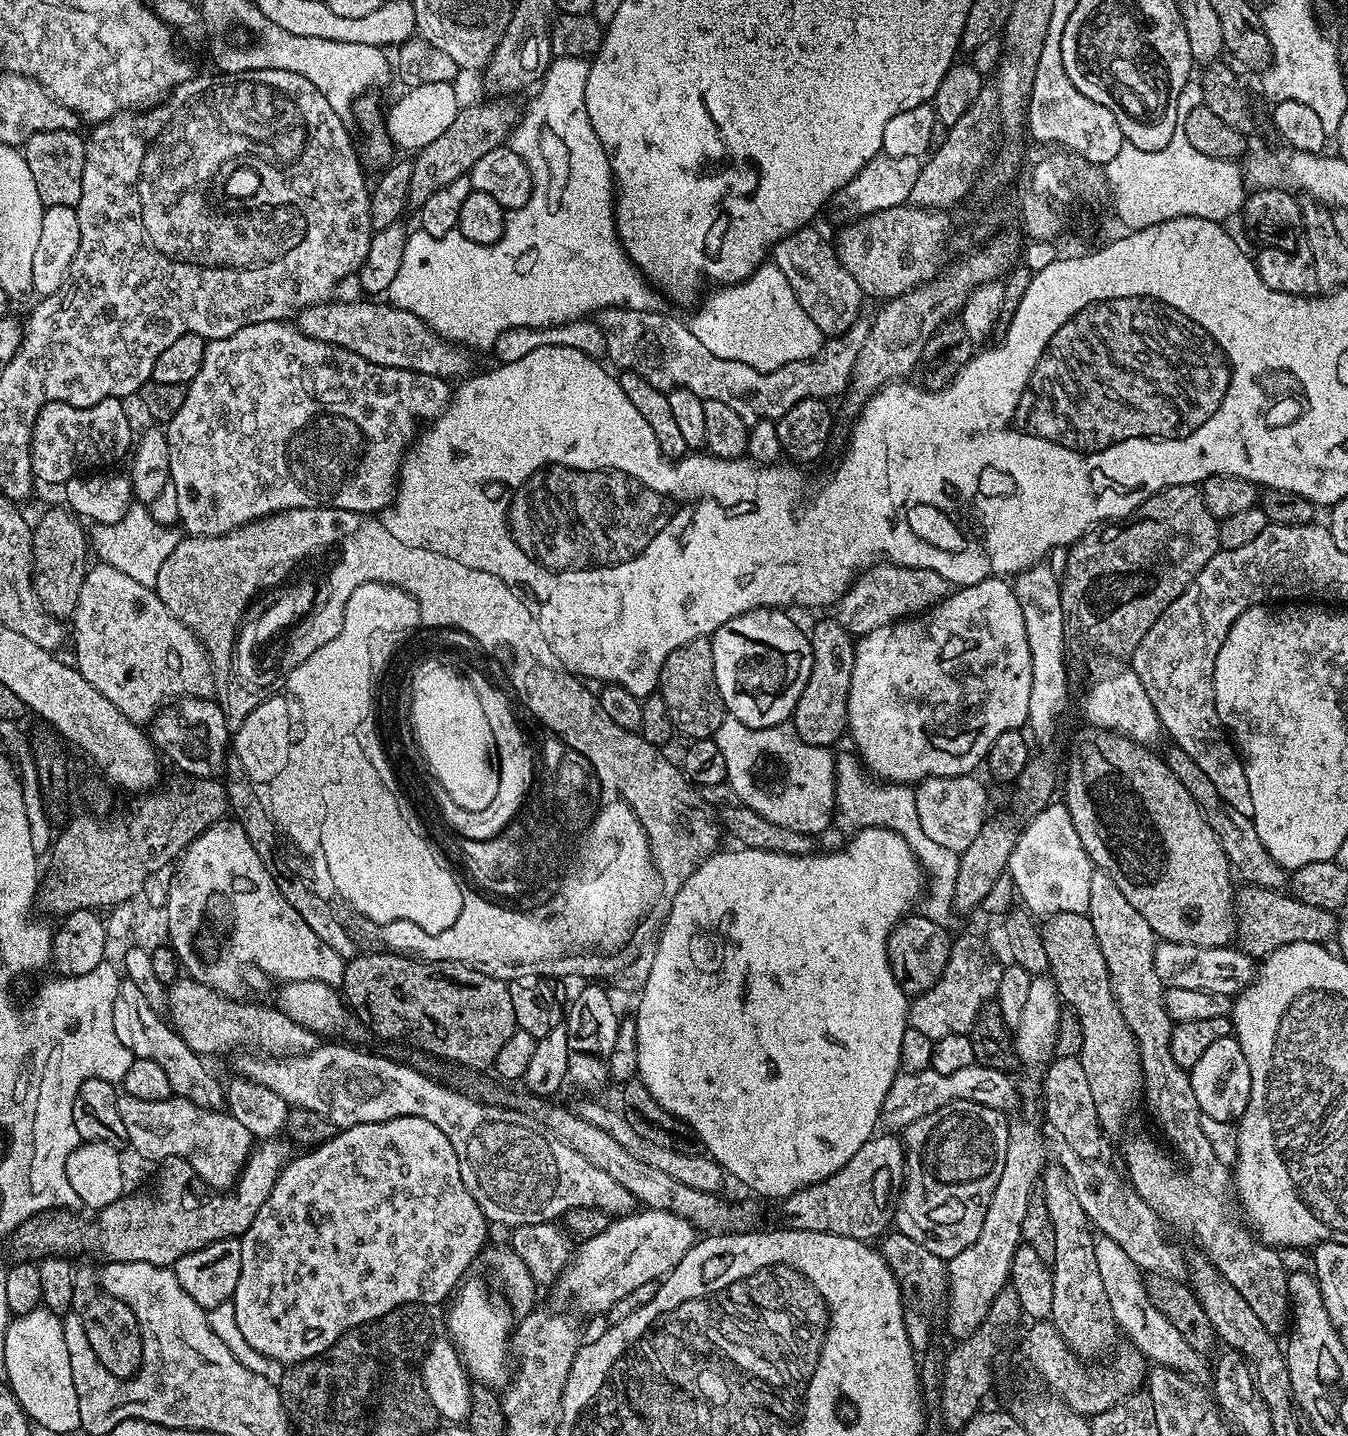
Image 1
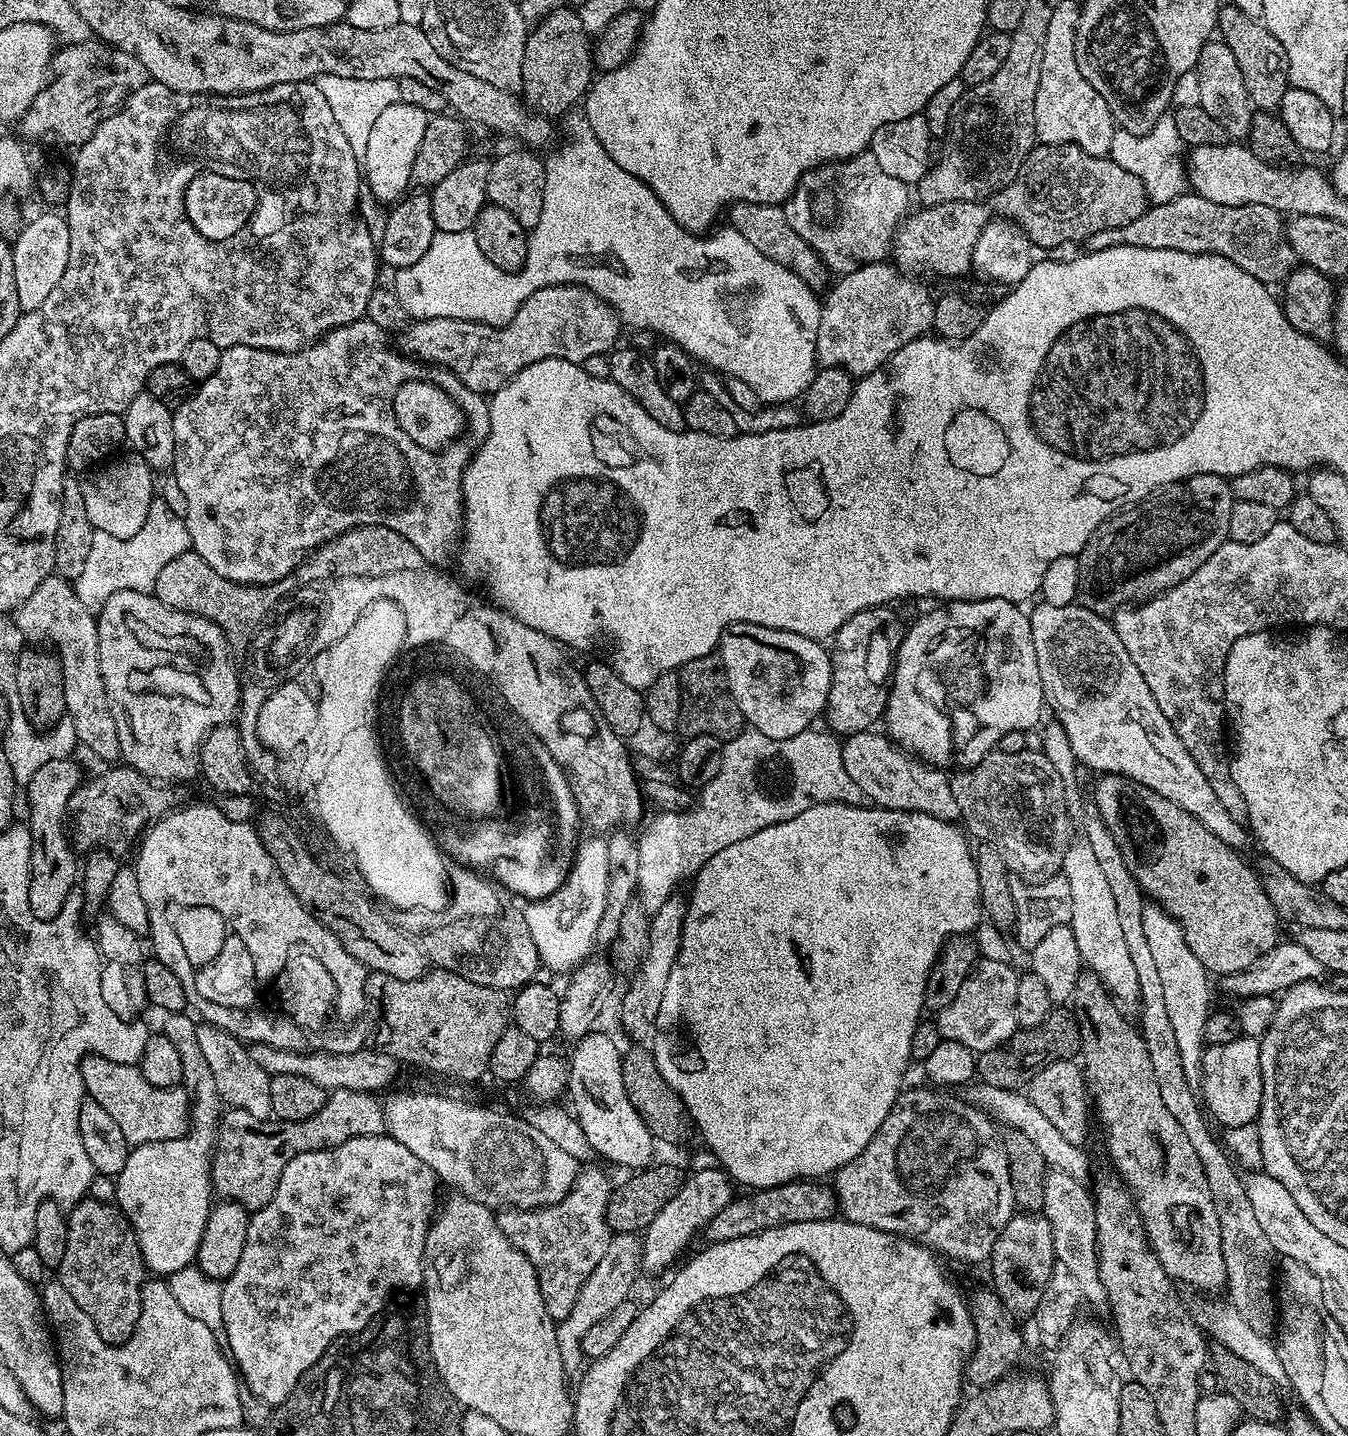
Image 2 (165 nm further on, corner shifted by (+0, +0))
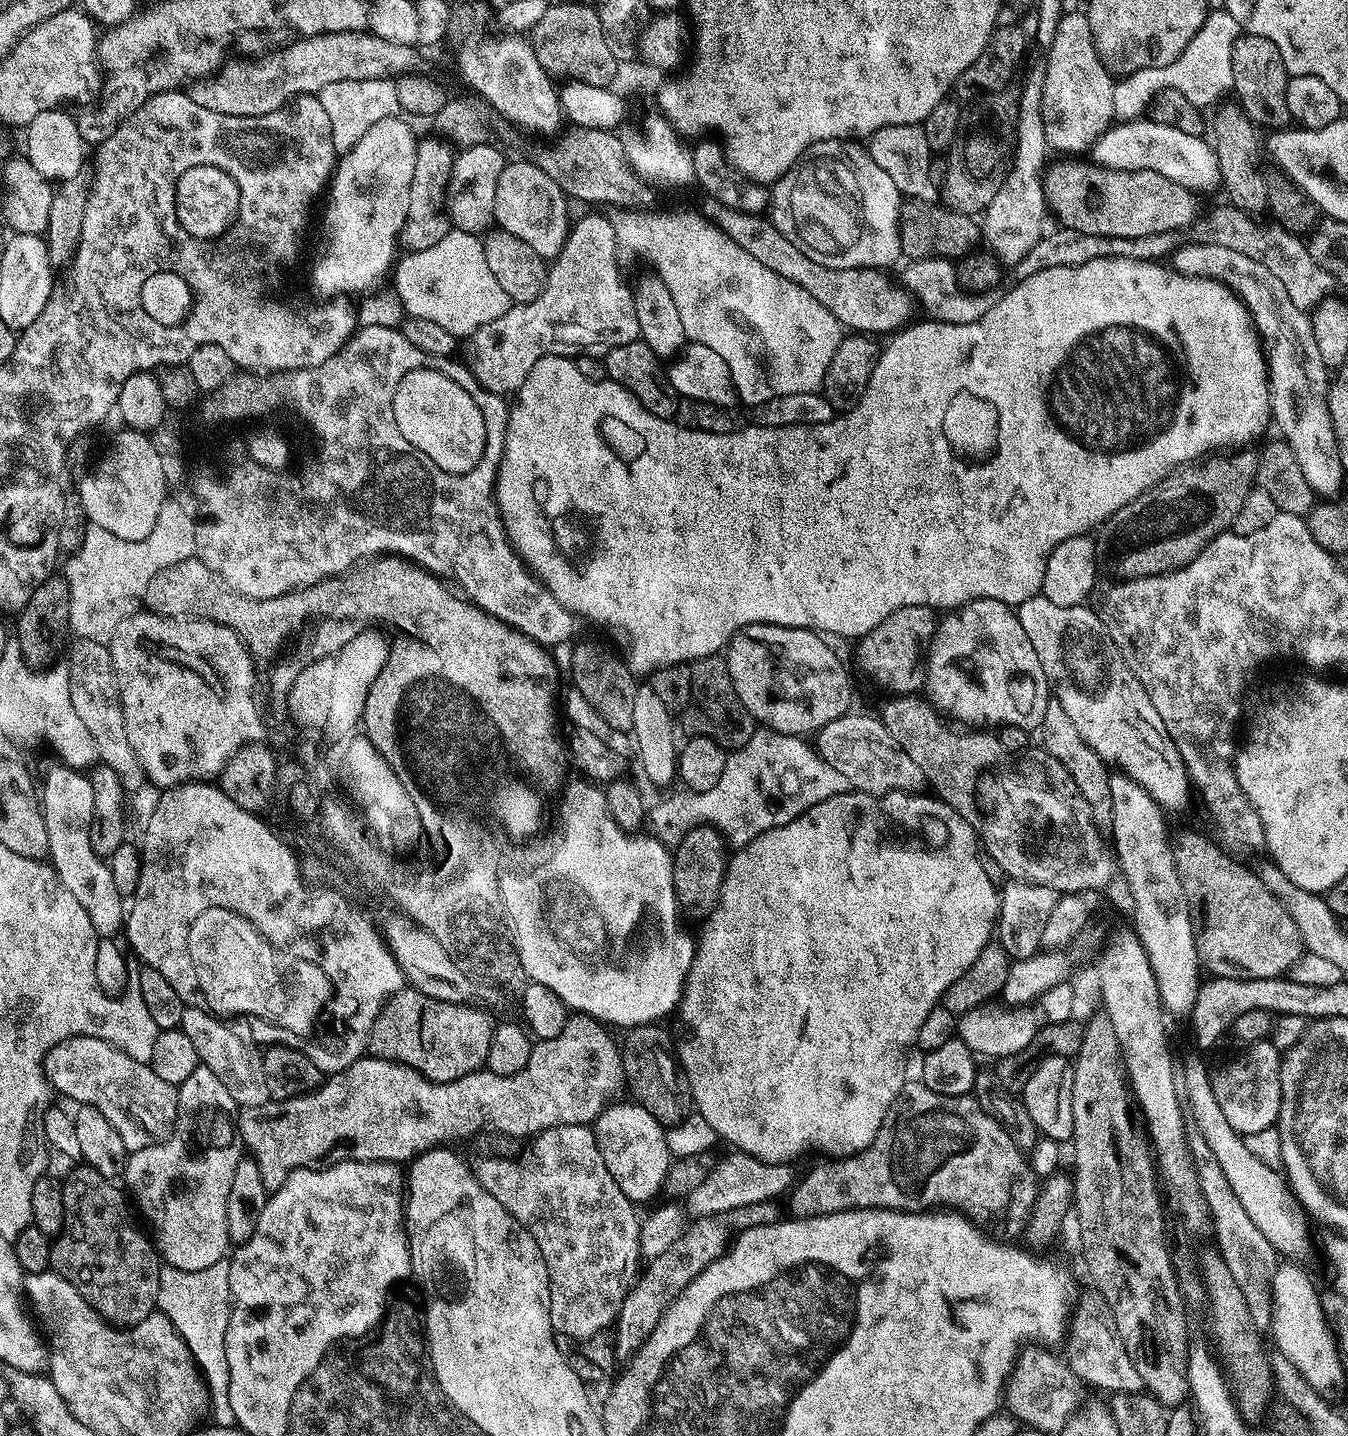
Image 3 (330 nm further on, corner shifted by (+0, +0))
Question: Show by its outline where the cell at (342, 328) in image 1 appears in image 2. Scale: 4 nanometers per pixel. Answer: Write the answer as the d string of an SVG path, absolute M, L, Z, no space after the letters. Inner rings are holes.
M551 284L540 288L514 314L509 324L502 327L490 326L473 320L458 318L430 318L429 320L412 320L409 328L400 332L399 351L411 356L421 364L430 364L438 368L446 368L448 375L456 384L466 386L481 394L497 392L506 382L510 382L526 366L534 366L534 362L542 362L546 358L569 360L583 365L592 355L611 353L617 347L616 339L620 336L622 325L615 310L604 300L599 300L589 288L581 288L578 284Z

